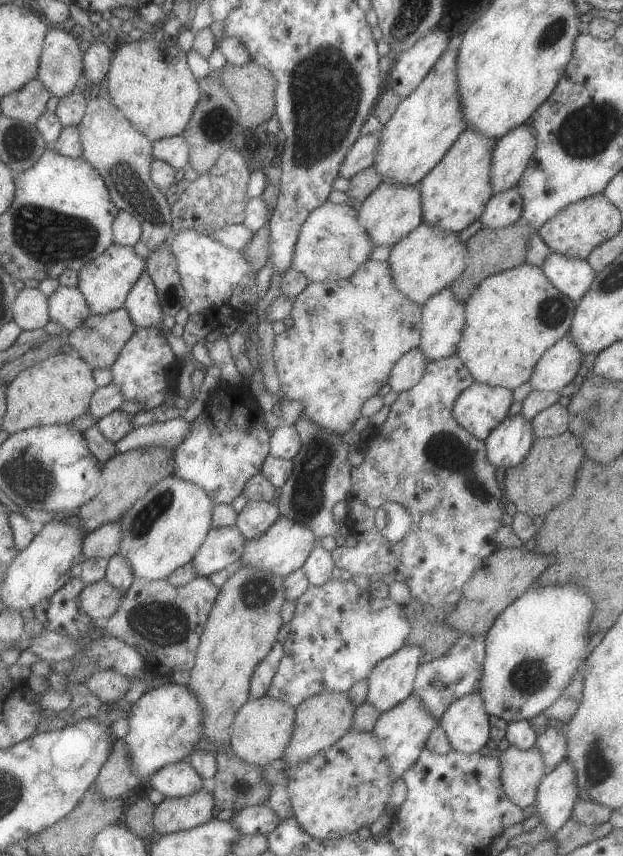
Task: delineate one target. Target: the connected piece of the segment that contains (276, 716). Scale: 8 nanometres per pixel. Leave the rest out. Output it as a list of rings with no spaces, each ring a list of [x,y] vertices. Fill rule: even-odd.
[[[269,695],[251,699],[240,710],[234,722],[234,736],[231,743],[235,754],[247,763],[266,767],[275,760],[283,759],[295,733],[296,708],[287,702]]]

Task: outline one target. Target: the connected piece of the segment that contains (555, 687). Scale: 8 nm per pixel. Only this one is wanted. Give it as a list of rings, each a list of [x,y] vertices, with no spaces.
[[[555,584],[555,586],[532,586],[524,591],[516,600],[513,600],[501,614],[499,614],[494,625],[487,630],[484,636],[484,654],[481,677],[479,678],[478,694],[482,696],[483,707],[488,716],[497,717],[509,722],[517,722],[517,720],[529,720],[537,714],[545,712],[545,710],[559,697],[573,678],[573,674],[582,668],[586,656],[589,655],[589,638],[587,638],[587,630],[589,630],[589,620],[591,620],[591,612],[593,612],[593,602],[587,598],[587,594],[583,590],[579,590],[575,584],[567,586],[567,584]]]

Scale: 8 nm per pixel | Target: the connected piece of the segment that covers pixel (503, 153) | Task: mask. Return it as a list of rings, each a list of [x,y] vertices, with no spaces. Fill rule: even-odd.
[[[523,124],[509,130],[494,145],[490,165],[490,186],[493,194],[505,192],[513,188],[519,181],[519,176],[527,168],[535,152],[535,134],[531,126]]]

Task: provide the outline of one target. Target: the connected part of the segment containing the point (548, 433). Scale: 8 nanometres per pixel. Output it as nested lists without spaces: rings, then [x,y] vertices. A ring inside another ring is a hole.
[[[554,403],[541,410],[531,421],[534,438],[555,437],[568,431],[568,408]]]

